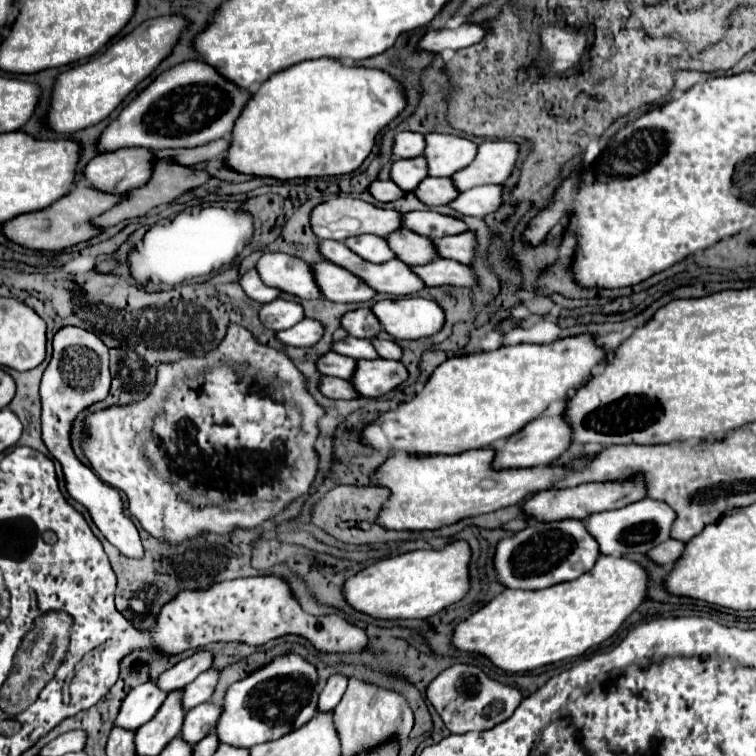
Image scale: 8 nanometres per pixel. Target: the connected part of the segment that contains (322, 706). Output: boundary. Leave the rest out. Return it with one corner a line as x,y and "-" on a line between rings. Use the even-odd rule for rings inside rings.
332,674
324,686
324,690
320,692
320,700
318,700
318,710
334,710
334,706
340,702
344,690
348,684
348,676
344,674

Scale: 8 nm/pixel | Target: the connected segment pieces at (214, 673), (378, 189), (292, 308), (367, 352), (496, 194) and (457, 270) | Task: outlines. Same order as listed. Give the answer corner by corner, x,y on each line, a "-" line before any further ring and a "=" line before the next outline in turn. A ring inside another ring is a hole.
210,668
206,672
202,672
194,682
190,682
186,688
184,688
184,710
190,710
202,702
208,702
214,694
214,688
218,684
218,678
220,678
220,670
216,668
=
376,180
370,184
370,192
378,202
392,202
394,198
400,200
404,198
404,190
400,190
400,186
392,180
-
382,198
392,198
392,200
382,200
=
278,298
270,304
264,304
260,310
260,320
264,320
264,326
276,332
292,328
302,318
304,318
304,308
294,300
=
346,338
342,342
334,342
332,350
344,356
352,356
356,360
362,358
378,358
378,352
374,350
374,344
370,340
360,340
360,338
=
486,184
486,186
476,186
472,190
462,192
450,206
458,210
462,216
480,216
484,218
486,214
498,212
504,204
504,186
502,184
=
436,258
436,262
430,262
428,266
412,266
420,278
424,278
426,286
476,286
478,276
470,266
464,266
456,260
448,258

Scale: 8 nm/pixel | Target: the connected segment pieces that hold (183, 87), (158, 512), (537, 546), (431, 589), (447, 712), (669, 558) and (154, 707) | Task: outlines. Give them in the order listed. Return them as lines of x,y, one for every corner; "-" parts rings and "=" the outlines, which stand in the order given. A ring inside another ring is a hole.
186,60
162,72
146,90
142,90
122,114
104,130
98,140
100,152
124,146
144,146
152,150
194,148
232,134
232,128
252,98
250,90
224,78
202,60
=
230,324
228,326
228,330
226,330
226,336
224,336
224,340
220,342
220,346
216,346
212,352
206,352
204,356
188,356
188,358
180,358
180,360
176,360
176,362
162,362
160,366
158,366
158,374
156,374
156,384
154,384
154,388
150,390
150,394
154,394
154,404
150,404
150,396
148,398
144,398
142,402
138,402
138,404
134,404
134,402
130,402
130,404
114,404
114,406
108,406
108,408
104,408
104,410
98,410
98,412
92,412
92,414
88,414
86,416
86,420
84,420
84,424
86,424
86,436
84,436
84,440
82,440
82,452
84,452
84,456
88,458
88,462
90,462
90,466
92,466
92,470
102,478
102,480
106,480
106,484
110,484
112,488
116,488
116,490
122,490
126,496
128,496
128,512
142,524
142,528
148,532
148,534
152,534
156,540
160,540
160,542
166,542
168,546
176,546
176,544
182,544
182,542
186,542
186,540
190,540
190,538
198,538
200,534
232,534
234,530
254,530
256,526
262,526
266,520
270,520
270,518
274,518
274,516
278,516
280,512
284,512
298,496
302,496
302,494
308,494
310,492
310,486
312,486
312,482
316,480
316,474
318,474
318,460
320,460
320,456
318,456
318,452
316,452
316,448
314,448
314,442
316,442
316,438
318,438
318,432
316,432
316,428
314,426
318,426
318,420
326,414
326,410
324,410
324,406
320,406
318,402
316,402
316,398
308,392
308,388
306,388
306,378
304,378
304,374
294,366
294,362
290,360
290,356
288,354
284,354
284,352
280,352
280,350
276,350
276,348
270,348
270,346
264,346
264,344
260,344
258,342
258,338
250,332
250,330
246,330
244,326
240,326
240,324
-
218,364
228,364
236,374
240,374
240,378
242,376
246,376
246,378
254,378
254,376
264,376
264,380
268,380
270,382
270,386
274,386
274,378
272,376
276,376
276,384
278,386
284,386
284,388
278,388
276,390
276,394
270,398
270,396
266,396
264,398
264,394
268,392
268,390
256,390
256,388
252,388
250,384
246,384
244,380
240,380
236,374
232,374
232,370
228,370
228,366
218,366
-
180,374
196,374
196,376
188,376
188,378
184,378
184,380
176,380
176,378
180,378
=
566,518
556,522
536,522
528,528
500,540
496,548
494,568
498,582
506,588
518,590
538,590
552,584
576,580
584,572
592,570
600,556
596,538
588,532
582,520
=
452,540
438,550
412,550
378,560
348,578
344,596
348,604
374,618
430,618
450,604
460,602
472,586
468,564
472,558
466,540
=
452,664
430,682
426,694
428,700
434,704
436,712
442,716
446,728
454,734
464,734
470,730
488,730
504,722
522,700
522,692
518,688
490,678
476,664
=
670,538
668,542
664,542
664,544
656,546
656,548
652,548
652,550
648,552
648,556
650,556
654,562
658,562
658,564
670,564
670,562
676,562
676,560
684,554
684,550
686,550
686,542
=
144,682
128,692
124,698
124,704
120,708
120,714
116,718
116,726
126,730
138,730
142,724
146,724
162,706
166,700
166,692
156,686
156,682

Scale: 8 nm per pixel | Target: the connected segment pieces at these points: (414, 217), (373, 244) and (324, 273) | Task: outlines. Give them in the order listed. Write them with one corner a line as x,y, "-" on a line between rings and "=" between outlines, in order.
424,210
424,212
408,212
404,214
404,228
410,228
418,234
430,236
430,238
444,238
452,234
462,234
468,230
468,226
454,216
438,214
434,210
=
360,234
360,236
354,236
354,238
348,238
344,242
352,252
360,254
364,260
368,262
376,262
376,264
382,264
382,262
388,262
392,258
396,258
394,250
388,246
386,238
380,238
380,236
374,236
374,234
=
320,262
312,268
316,268
316,282
322,296
332,302
366,302
378,294
362,278
332,262

